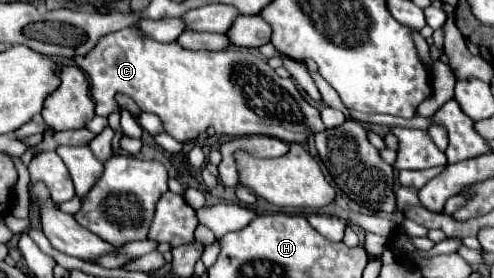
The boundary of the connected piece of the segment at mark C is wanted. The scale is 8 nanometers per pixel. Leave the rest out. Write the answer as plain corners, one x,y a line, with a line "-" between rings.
122,29
100,37
100,41
80,57
74,57
74,63
88,75
92,81
92,97
96,101
96,115
108,117
116,111
116,93
124,93
136,101
136,105
154,113
162,119
162,125
168,135
176,141
192,141
208,127
214,127
218,135
270,135
286,143
306,143
310,135
324,131
324,123
316,107
312,107
296,89
292,79
282,79
266,63
264,57
252,55
244,49
226,49
226,51
186,51
178,43
158,43
150,37
144,37
140,29

